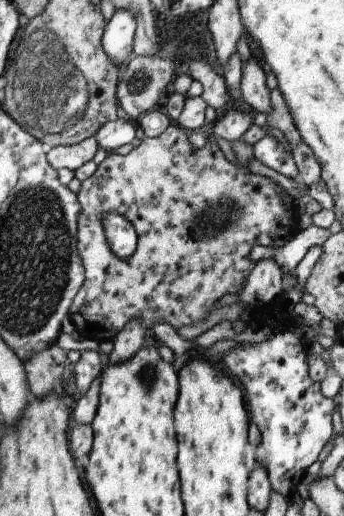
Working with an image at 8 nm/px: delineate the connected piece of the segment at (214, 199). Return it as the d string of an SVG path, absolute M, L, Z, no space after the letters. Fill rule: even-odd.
M169 124L169 126L156 137L145 137L141 139L139 146L129 147L125 151L109 154L105 160L98 164L95 173L81 183L81 190L76 194L80 202L80 211L78 214L78 244L79 256L83 262L85 269L85 278L79 292L76 293L75 298L71 304L69 315L73 322L74 328L85 338L93 338L98 342L113 341L115 336L123 330L123 326L133 320L139 318L143 322L143 326L151 329L153 324L157 322L167 322L171 324L174 329L181 328L186 324L196 326L199 322L205 321L209 313L215 310L217 302L227 294L238 295L247 284L247 278L251 274L251 269L255 268L258 262L250 259L250 252L253 246L272 246L274 248L284 246L289 240L300 232L299 218L295 214L296 204L292 199L291 202L283 200L283 192L286 192L277 182L271 178L254 174L249 169L249 162L255 159L253 156L253 145L241 140L233 141L232 148L235 156L237 156L237 164L227 160L223 151L217 145L217 141L209 139L207 144L202 148L194 148L189 142L190 133L183 127L176 124ZM113 210L121 216L127 217L129 222L135 228L135 234L138 236L138 242L135 252L129 256L129 260L121 260L117 258L112 252L107 238L105 236L105 228L103 228L102 219L105 216L104 211Z

